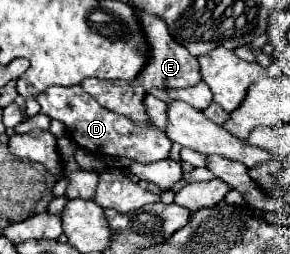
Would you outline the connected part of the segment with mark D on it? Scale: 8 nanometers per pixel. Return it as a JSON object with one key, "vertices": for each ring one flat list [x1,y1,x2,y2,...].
{"vertices":[[53,85,53,87,45,89,43,93,39,93,37,101,41,105,41,113,65,123,71,139,89,153,111,155,111,157,129,157,135,163,143,163,143,165,163,161,169,157,171,141,161,129,157,129,155,125,153,127,137,127,131,119,121,117,121,115,101,107,79,85,75,85,75,87]]}

